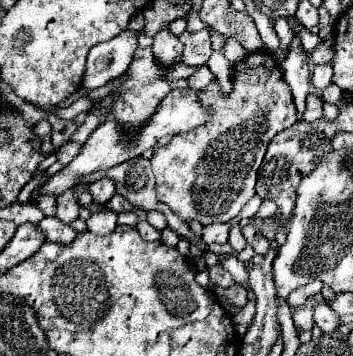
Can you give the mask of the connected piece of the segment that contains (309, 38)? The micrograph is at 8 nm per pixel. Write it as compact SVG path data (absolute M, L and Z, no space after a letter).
M289 16L287 20L289 20L289 26L293 28L293 34L297 34L297 36L301 38L301 46L303 46L307 52L311 52L311 50L321 42L321 40L319 40L319 36L317 36L317 34L313 34L309 28L301 26L301 24L295 20L295 16Z

